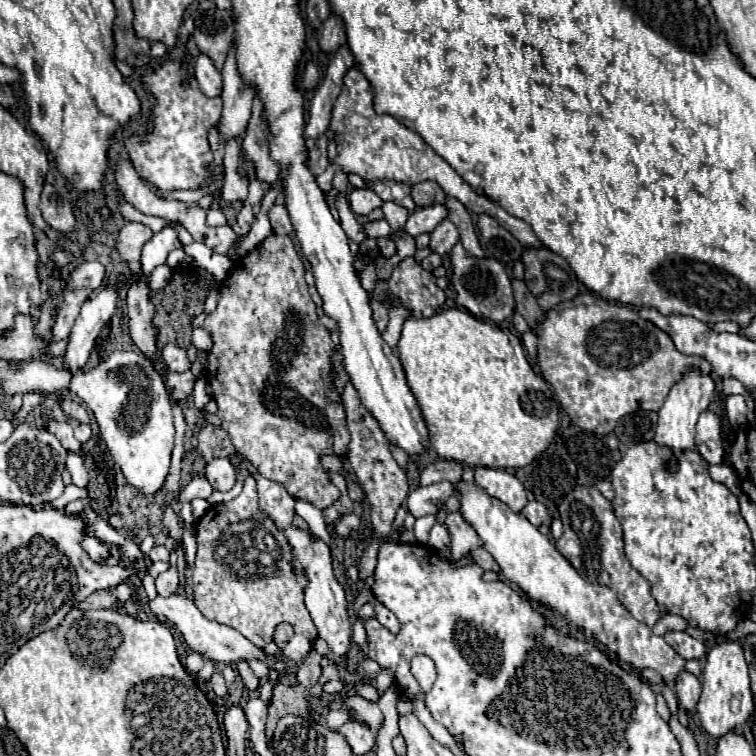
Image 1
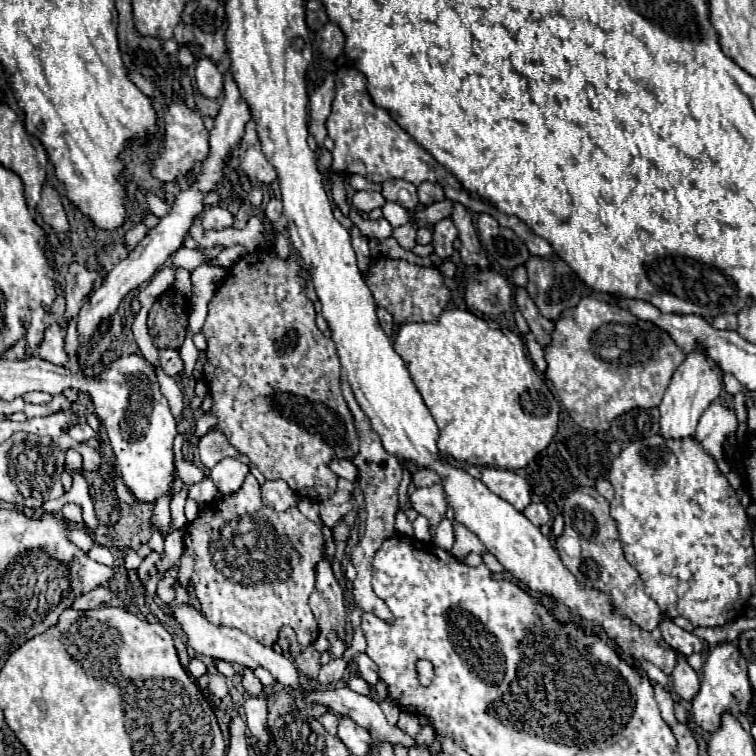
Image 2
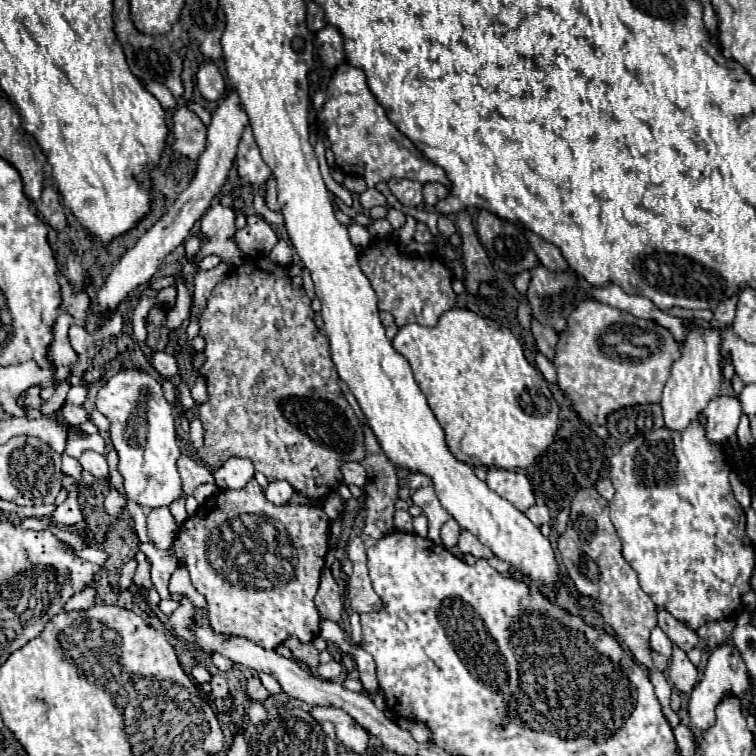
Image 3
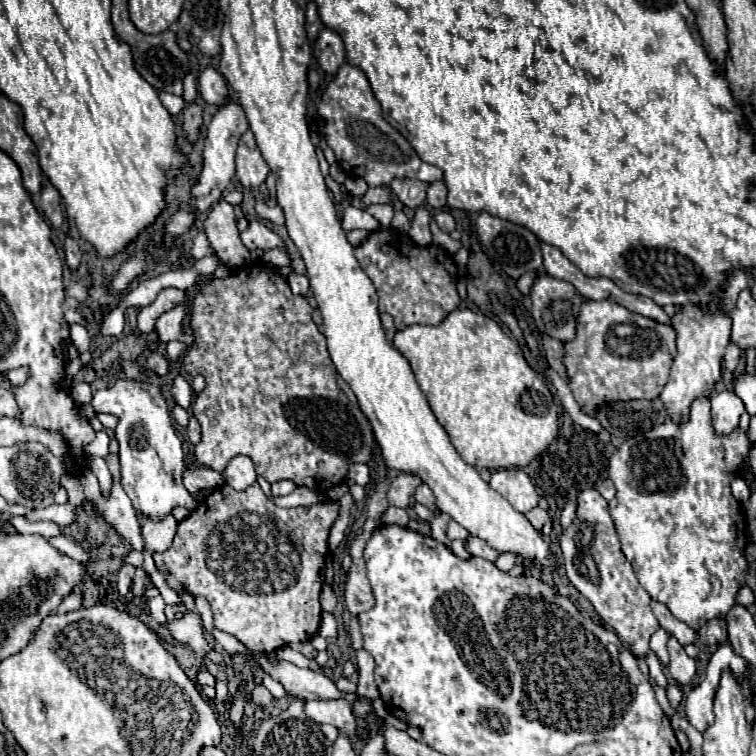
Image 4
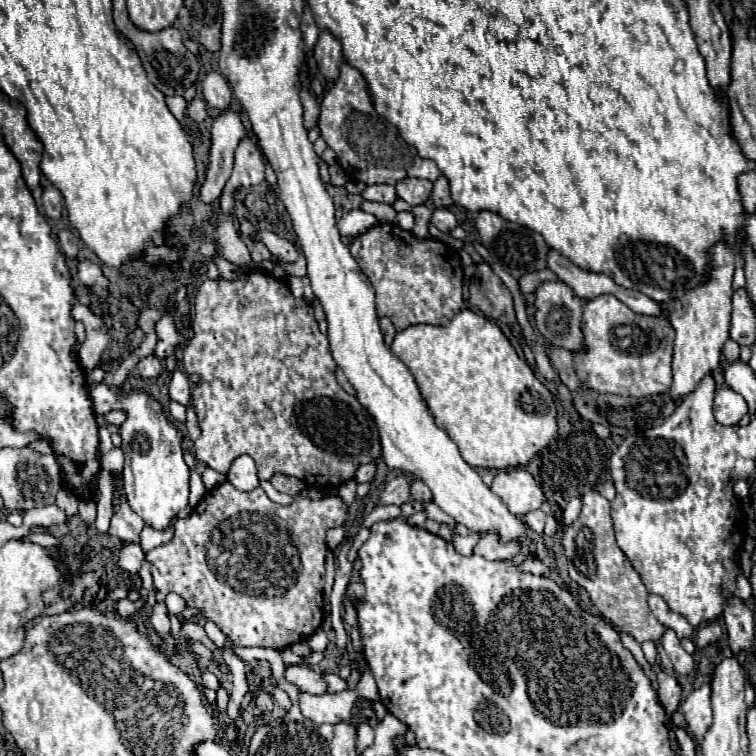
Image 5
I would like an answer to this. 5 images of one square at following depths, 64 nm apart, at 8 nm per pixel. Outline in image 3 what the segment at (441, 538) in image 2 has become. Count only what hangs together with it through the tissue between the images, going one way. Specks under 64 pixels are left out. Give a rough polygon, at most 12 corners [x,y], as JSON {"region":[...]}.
{"region":[[452,518],[442,526],[442,544],[446,548],[458,542],[460,524]]}

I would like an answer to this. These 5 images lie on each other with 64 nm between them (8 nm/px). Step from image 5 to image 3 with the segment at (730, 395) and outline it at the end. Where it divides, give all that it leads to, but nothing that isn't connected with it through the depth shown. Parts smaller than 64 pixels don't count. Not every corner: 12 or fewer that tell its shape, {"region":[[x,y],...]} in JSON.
{"region":[[716,396],[704,410],[706,434],[726,442],[738,426],[742,404]]}

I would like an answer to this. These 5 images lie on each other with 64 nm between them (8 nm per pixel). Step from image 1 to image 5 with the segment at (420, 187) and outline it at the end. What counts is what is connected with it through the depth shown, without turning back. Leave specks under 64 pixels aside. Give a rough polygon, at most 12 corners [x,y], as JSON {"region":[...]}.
{"region":[[444,176],[434,182],[432,202],[436,208],[452,206],[450,184]]}

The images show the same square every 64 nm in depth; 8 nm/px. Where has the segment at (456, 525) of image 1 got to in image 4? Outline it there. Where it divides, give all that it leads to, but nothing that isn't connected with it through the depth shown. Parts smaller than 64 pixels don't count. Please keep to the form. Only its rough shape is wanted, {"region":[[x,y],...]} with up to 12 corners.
{"region":[[468,538],[468,552],[490,562],[500,556],[482,538]]}

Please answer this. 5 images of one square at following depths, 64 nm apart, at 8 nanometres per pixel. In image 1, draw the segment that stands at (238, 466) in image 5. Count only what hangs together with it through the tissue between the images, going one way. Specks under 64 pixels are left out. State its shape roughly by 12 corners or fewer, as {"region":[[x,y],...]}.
{"region":[[230,458],[206,464],[206,478],[214,490],[228,492],[238,480]]}

